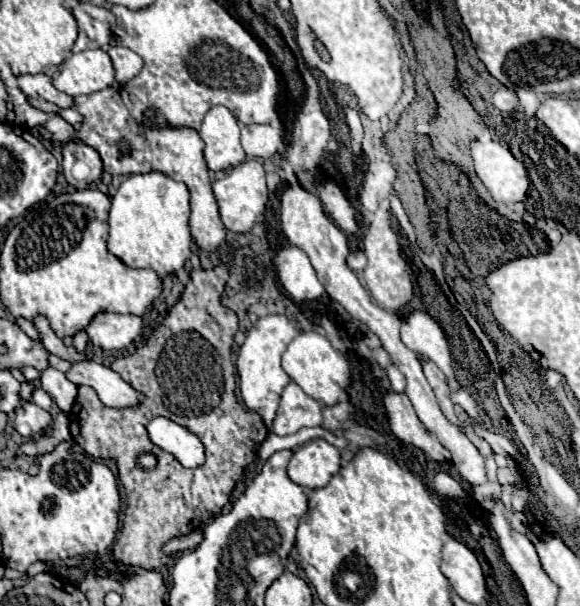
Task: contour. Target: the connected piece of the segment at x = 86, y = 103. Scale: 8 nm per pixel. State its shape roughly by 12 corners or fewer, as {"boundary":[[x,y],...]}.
{"boundary":[[111,85],[75,97],[73,141],[111,175],[161,171],[191,193],[191,235],[217,251],[225,227],[191,127],[137,123]]}

